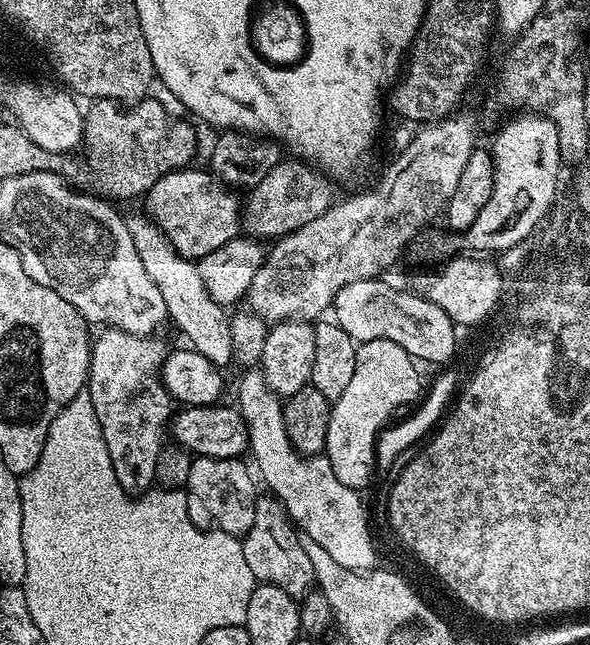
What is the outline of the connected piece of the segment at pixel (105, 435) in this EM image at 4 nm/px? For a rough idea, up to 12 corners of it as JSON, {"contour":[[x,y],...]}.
{"contour":[[111,326],[91,341],[86,390],[114,474],[156,484],[174,401],[170,351]]}

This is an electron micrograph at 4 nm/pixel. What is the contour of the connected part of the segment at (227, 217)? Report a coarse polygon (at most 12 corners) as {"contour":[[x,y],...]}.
{"contour":[[211,171],[166,173],[146,212],[193,262],[242,232],[242,204]]}

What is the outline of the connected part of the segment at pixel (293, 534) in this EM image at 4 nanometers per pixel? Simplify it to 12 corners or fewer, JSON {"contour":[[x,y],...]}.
{"contour":[[275,496],[257,499],[242,543],[259,583],[297,600],[314,565]]}

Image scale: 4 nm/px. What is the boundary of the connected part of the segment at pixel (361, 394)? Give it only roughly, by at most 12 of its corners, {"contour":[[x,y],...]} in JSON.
{"contour":[[386,338],[357,343],[324,452],[364,490],[384,423],[420,392],[417,361]]}

